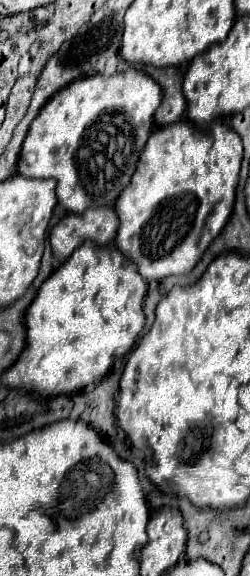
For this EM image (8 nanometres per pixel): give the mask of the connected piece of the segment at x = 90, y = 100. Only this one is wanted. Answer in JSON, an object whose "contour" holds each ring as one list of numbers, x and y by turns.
{"contour":[[139,70,111,76,95,74,71,82,71,86,59,90,31,122,19,154,19,174,25,178,55,178,57,202,73,214,83,214,83,210,95,206,113,206,135,172,139,154,153,128,151,118,159,108,159,98,163,98,159,84]]}

